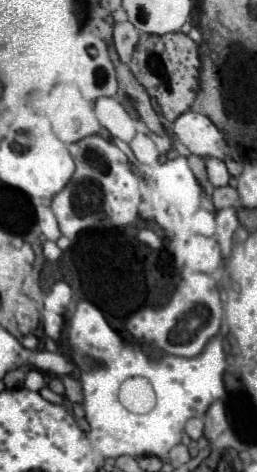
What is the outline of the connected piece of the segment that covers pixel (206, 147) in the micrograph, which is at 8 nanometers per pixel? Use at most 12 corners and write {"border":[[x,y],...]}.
{"border":[[208,116],[174,120],[176,140],[202,158],[226,158],[226,140]]}

